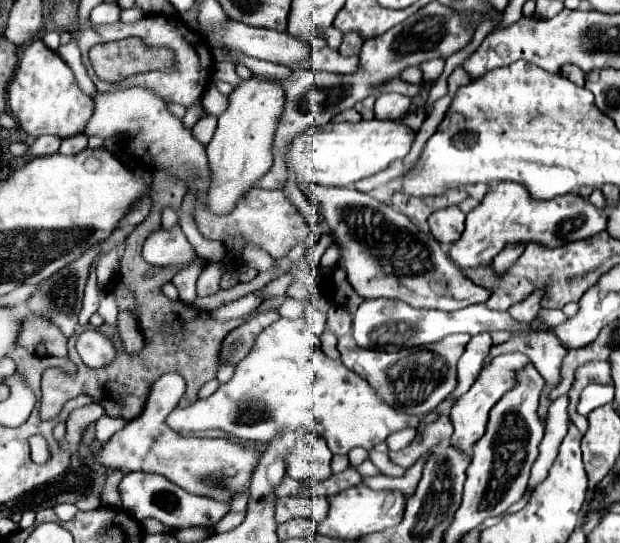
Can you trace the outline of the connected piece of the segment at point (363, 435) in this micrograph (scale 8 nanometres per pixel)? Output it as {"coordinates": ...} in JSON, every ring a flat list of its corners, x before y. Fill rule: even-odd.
{"coordinates":[[279,318,257,336,255,348,237,364,233,378,221,384,215,394,197,400,189,408,175,408,167,420,173,430,203,432,219,428,231,436,255,442,269,442,279,432,317,432,327,440,333,454,347,454,355,446,371,450,389,434,403,428,417,428,419,424,417,416,395,412,389,404,383,404,367,380,345,368,341,362,327,358,319,348,319,338,313,332,303,330,303,320,287,318]]}

